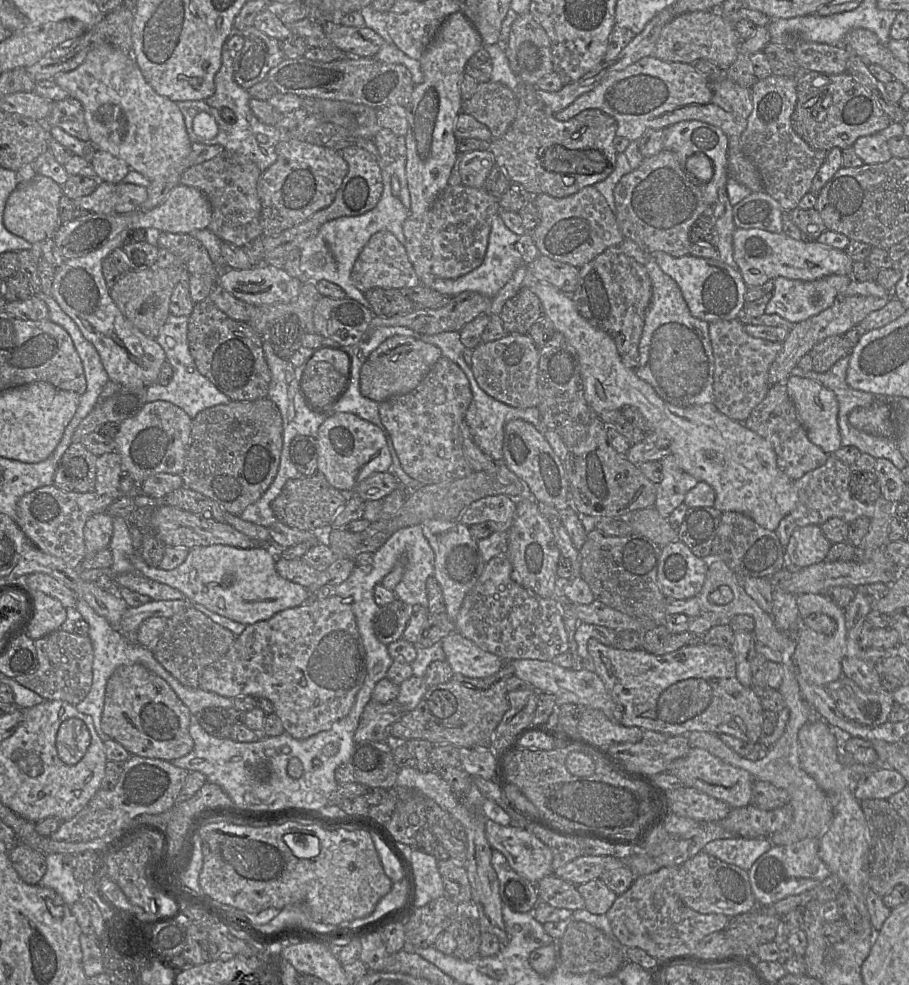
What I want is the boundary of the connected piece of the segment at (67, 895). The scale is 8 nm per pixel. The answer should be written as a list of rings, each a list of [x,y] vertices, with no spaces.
[[[64,854],[45,855],[46,872],[37,885],[54,890],[67,905],[80,899],[80,883],[76,881],[72,868],[63,861]]]

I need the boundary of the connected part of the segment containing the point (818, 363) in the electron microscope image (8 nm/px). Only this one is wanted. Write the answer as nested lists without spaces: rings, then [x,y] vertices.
[[[843,335],[829,336],[816,343],[809,351],[815,372],[828,371],[838,360],[849,355],[851,345]]]

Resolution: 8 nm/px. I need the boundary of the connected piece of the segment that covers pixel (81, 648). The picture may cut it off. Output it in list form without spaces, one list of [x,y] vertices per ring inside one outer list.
[[[58,629],[34,641],[38,668],[34,673],[14,679],[45,700],[63,700],[77,705],[89,693],[92,685],[93,647],[88,636]]]

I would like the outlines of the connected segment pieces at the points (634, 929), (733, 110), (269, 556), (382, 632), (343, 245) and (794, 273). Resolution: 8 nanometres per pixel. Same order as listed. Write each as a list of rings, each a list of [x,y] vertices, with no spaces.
[[[671,866],[637,877],[631,887],[617,897],[606,915],[614,935],[624,948],[640,948],[661,962],[686,957],[704,937],[725,929],[729,917],[701,914],[681,901],[674,888],[678,872],[679,866]]]
[[[649,55],[611,74],[554,116],[567,121],[586,109],[599,109],[617,121],[616,136],[630,141],[639,140],[650,129],[666,129],[685,120],[714,125],[730,138],[740,137],[746,129],[752,108],[751,90],[725,76],[719,81],[711,81],[692,64],[666,62]]]
[[[229,545],[199,546],[188,551],[184,562],[172,570],[162,570],[159,567],[147,565],[136,553],[132,563],[136,571],[143,576],[166,584],[179,590],[188,602],[195,602],[208,610],[246,626],[269,620],[275,614],[290,608],[295,608],[306,602],[308,589],[282,578],[275,569],[276,555],[268,548],[236,548]]]
[[[397,598],[390,604],[379,607],[373,620],[376,638],[384,645],[401,639],[411,613],[412,606]]]
[[[383,163],[380,168],[383,192],[377,205],[360,216],[339,217],[324,223],[317,234],[308,239],[300,250],[300,268],[307,281],[317,283],[321,280],[327,280],[337,284],[344,290],[347,298],[353,299],[367,308],[370,308],[370,304],[365,298],[364,293],[358,290],[351,281],[354,263],[371,236],[377,232],[391,232],[401,244],[405,245],[403,225],[410,214],[399,198],[392,194],[392,175],[387,171],[385,164]]]
[[[758,228],[735,229],[733,256],[748,287],[762,285],[777,277],[814,281],[833,274],[852,275],[854,263],[845,250],[839,250],[815,240],[795,240],[784,233],[772,233]]]

